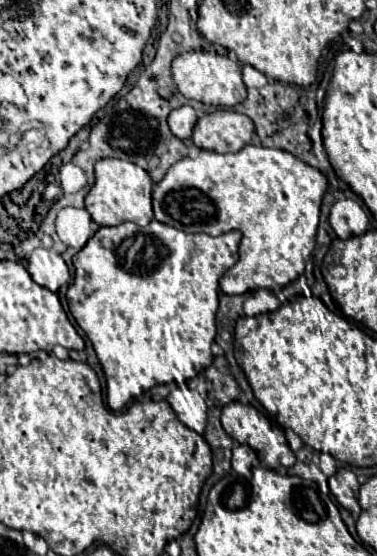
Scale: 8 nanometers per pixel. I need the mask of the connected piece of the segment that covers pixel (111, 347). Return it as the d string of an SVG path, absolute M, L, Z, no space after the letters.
M150 221L146 227L138 227L136 223L120 223L114 227L100 227L90 241L74 255L72 265L74 265L74 281L68 287L66 299L70 305L70 313L74 315L76 323L82 327L86 337L92 341L94 351L98 355L98 361L104 369L106 375L106 395L108 395L108 407L112 411L120 411L128 401L144 393L146 389L152 389L154 385L166 385L176 381L178 385L184 385L188 379L196 377L204 367L212 365L212 351L210 345L216 337L216 311L218 311L218 281L220 277L236 263L238 259L238 245L240 245L240 231L228 231L218 237L210 237L206 233L184 233L178 231L170 225L164 225L160 221Z

